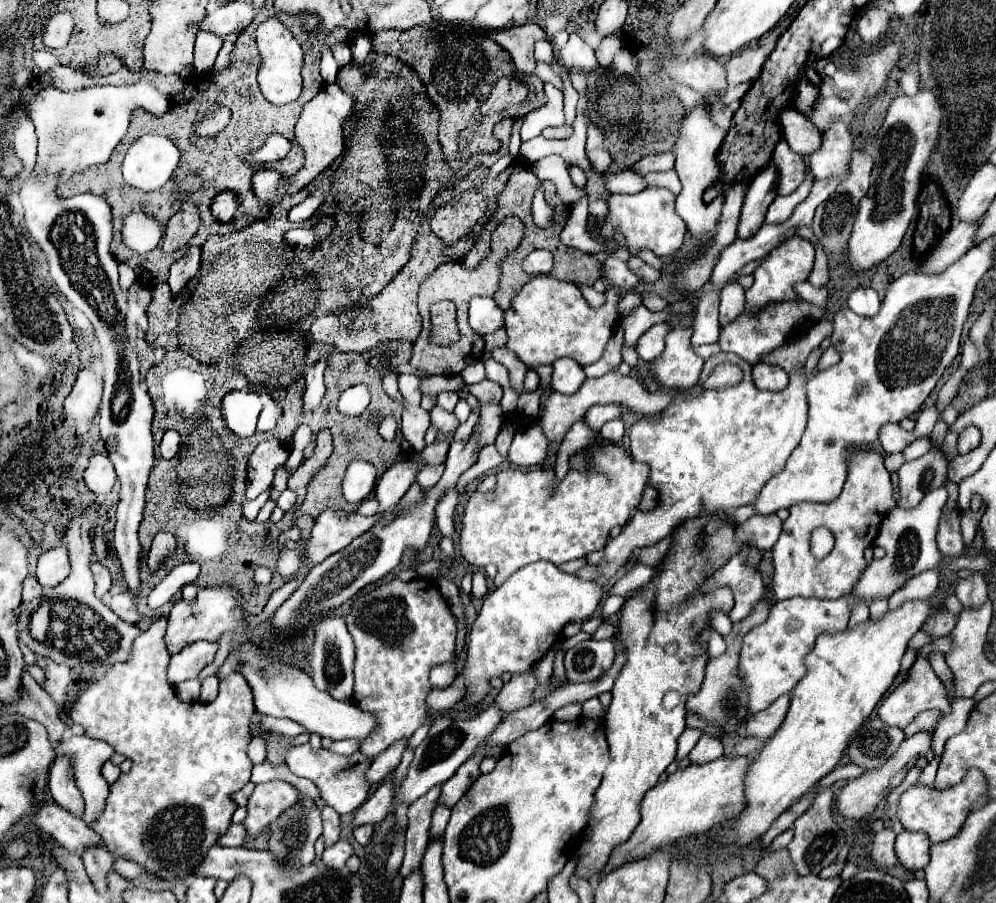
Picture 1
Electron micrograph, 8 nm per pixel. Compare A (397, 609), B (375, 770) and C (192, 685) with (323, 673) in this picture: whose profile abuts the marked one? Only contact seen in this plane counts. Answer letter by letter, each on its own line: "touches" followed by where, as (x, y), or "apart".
A: touches (354, 656)
B: apart
C: apart

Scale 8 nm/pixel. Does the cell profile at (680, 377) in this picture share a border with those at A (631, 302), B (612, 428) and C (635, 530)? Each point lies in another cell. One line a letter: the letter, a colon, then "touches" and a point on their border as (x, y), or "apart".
A: apart
B: apart
C: touches (700, 372)

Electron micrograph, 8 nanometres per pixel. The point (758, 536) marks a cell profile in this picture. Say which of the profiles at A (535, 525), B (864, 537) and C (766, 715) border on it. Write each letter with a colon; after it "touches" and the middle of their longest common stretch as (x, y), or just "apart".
A: apart
B: touches (779, 536)
C: apart

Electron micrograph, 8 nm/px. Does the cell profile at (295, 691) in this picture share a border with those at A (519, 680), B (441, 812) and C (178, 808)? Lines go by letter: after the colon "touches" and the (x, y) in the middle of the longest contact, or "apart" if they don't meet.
A: apart
B: apart
C: touches (248, 686)

